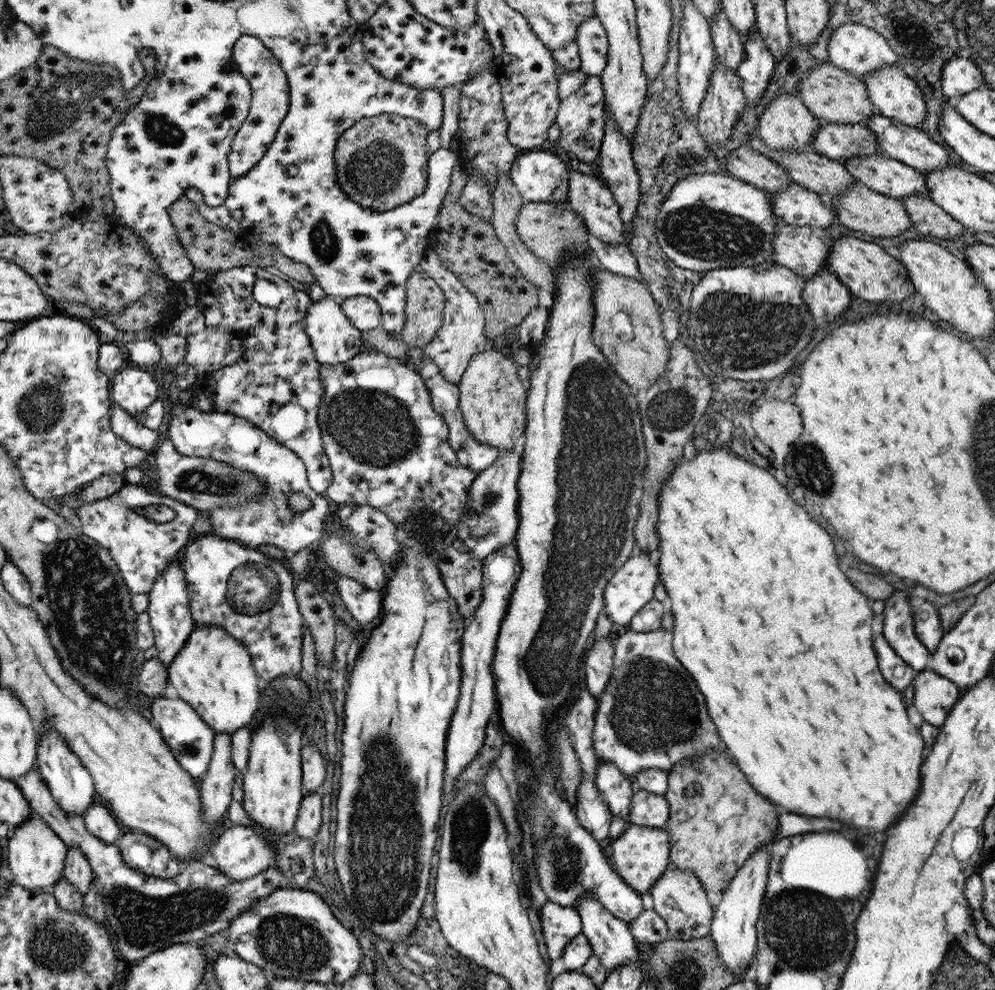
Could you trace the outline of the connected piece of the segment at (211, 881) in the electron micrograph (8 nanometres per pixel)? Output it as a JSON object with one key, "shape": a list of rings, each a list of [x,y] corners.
{"shape":[[[32,768],[27,775],[22,776],[15,783],[16,786],[24,793],[24,796],[31,803],[32,812],[34,815],[40,816],[44,821],[47,822],[48,825],[51,826],[52,829],[67,843],[67,846],[74,846],[74,848],[82,848],[84,854],[86,854],[86,860],[90,862],[90,866],[92,866],[92,872],[96,876],[96,882],[98,882],[98,892],[100,892],[100,896],[102,896],[101,900],[105,906],[105,919],[104,922],[107,924],[107,928],[111,932],[111,936],[114,937],[115,942],[115,950],[116,952],[122,954],[126,960],[136,960],[140,961],[143,958],[146,958],[148,955],[152,953],[159,952],[160,950],[165,950],[166,948],[172,947],[176,944],[188,944],[190,942],[200,942],[205,938],[208,938],[212,935],[216,935],[220,932],[228,931],[231,927],[232,922],[238,916],[242,916],[243,912],[246,912],[248,908],[254,908],[256,904],[259,903],[260,900],[263,900],[264,897],[268,895],[272,895],[272,892],[276,890],[280,890],[282,887],[289,888],[288,886],[280,886],[280,882],[284,880],[284,874],[278,870],[278,868],[274,868],[272,866],[268,867],[266,871],[259,872],[258,875],[252,876],[251,879],[248,880],[232,880],[231,877],[226,877],[222,872],[214,867],[207,866],[203,864],[202,861],[196,859],[188,864],[184,864],[182,870],[180,870],[180,874],[170,877],[170,878],[160,878],[153,877],[148,875],[148,873],[142,872],[139,869],[132,868],[129,866],[124,860],[123,855],[120,852],[120,849],[115,844],[108,844],[106,841],[103,841],[95,834],[93,834],[87,827],[84,822],[83,817],[76,816],[76,812],[64,812],[64,808],[60,808],[60,804],[56,801],[54,794],[51,792],[51,789],[48,788],[47,782],[43,780],[43,775],[41,770],[37,770],[36,768]]]}

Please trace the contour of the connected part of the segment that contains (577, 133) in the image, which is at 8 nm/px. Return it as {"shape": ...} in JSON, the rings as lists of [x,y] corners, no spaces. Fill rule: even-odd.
{"shape":[[[556,60],[557,76],[559,76],[559,97],[560,106],[556,114],[556,123],[560,127],[561,135],[556,141],[558,148],[563,152],[574,154],[577,162],[582,161],[588,166],[596,166],[600,159],[600,148],[602,148],[602,140],[604,140],[604,124],[606,124],[606,106],[605,93],[601,84],[601,76],[589,76],[582,70],[566,70],[564,66],[560,66]]]}

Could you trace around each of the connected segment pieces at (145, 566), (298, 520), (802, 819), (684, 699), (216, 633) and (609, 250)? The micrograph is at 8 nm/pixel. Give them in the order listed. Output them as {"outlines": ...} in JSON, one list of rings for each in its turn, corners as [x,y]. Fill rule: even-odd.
{"outlines":[[[[124,484],[114,495],[93,504],[83,504],[79,496],[79,493],[68,495],[61,501],[72,505],[76,511],[79,530],[109,550],[132,595],[148,593],[168,566],[181,557],[185,544],[190,540],[192,524],[201,514],[182,501],[149,494],[142,486],[134,484]],[[159,504],[174,510],[176,516],[169,523],[152,521],[135,509]]],[[[184,403],[173,406],[171,412],[167,438],[179,454],[216,460],[254,474],[257,482],[263,485],[263,492],[257,496],[257,500],[249,500],[249,504],[244,507],[224,506],[205,513],[211,520],[210,533],[239,541],[252,549],[272,544],[283,551],[296,552],[319,543],[323,538],[326,516],[333,503],[328,502],[324,494],[311,488],[307,468],[298,454],[264,433],[257,425],[232,413],[204,412],[193,404],[184,406]],[[299,492],[312,499],[314,506],[304,512],[293,512],[286,495]]],[[[790,812],[778,815],[778,820],[778,838],[842,828],[842,824],[832,822],[832,820],[826,820],[826,818],[808,818],[808,816],[798,816],[798,814],[790,814]]],[[[627,631],[615,643],[610,681],[597,700],[594,715],[593,748],[599,762],[616,764],[630,778],[646,768],[668,773],[674,764],[724,747],[706,712],[704,696],[674,655],[672,631]]],[[[220,624],[212,626],[195,626],[183,650],[176,655],[175,662],[170,664],[169,682],[176,688],[176,694],[182,697],[191,708],[199,712],[216,733],[236,732],[240,728],[251,727],[252,718],[258,714],[258,700],[261,700],[261,688],[258,688],[258,672],[254,658],[246,645],[238,640]]],[[[590,238],[590,249],[593,251],[596,263],[604,270],[618,275],[634,277],[634,279],[638,279],[638,281],[646,284],[642,280],[637,260],[632,256],[626,244],[599,244],[594,238]]]]}

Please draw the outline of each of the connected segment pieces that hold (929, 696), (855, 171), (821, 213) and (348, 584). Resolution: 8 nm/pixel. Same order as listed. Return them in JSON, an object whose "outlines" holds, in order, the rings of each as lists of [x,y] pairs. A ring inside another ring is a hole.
{"outlines":[[[[926,668],[916,673],[912,682],[914,701],[923,720],[932,726],[941,727],[951,708],[959,700],[962,690],[958,685]]],[[[882,152],[852,156],[844,165],[856,177],[856,182],[884,196],[899,200],[915,193],[928,196],[926,177],[922,173],[899,160],[888,158]]],[[[793,182],[792,184],[788,184],[788,188],[784,188],[782,192],[767,192],[767,194],[768,199],[772,201],[772,207],[774,207],[774,215],[776,215],[776,218],[778,218],[778,220],[780,220],[780,222],[783,224],[800,227],[807,225],[808,227],[817,227],[821,231],[825,228],[828,228],[829,226],[832,226],[834,220],[837,220],[837,223],[839,222],[838,218],[836,218],[836,209],[834,209],[834,202],[831,199],[827,199],[824,196],[816,194],[816,192],[812,192],[811,190],[800,186],[800,184]]],[[[344,575],[334,582],[346,608],[361,625],[368,624],[372,628],[382,619],[384,599],[381,591],[370,590]]]]}

